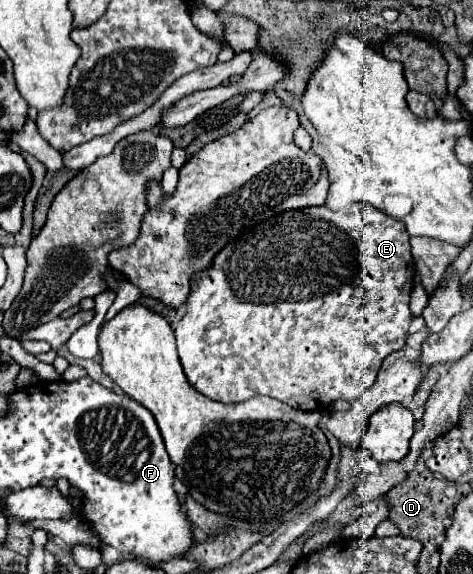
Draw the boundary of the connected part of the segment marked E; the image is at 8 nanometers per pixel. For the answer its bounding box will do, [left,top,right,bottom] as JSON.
[174,203,416,411]

